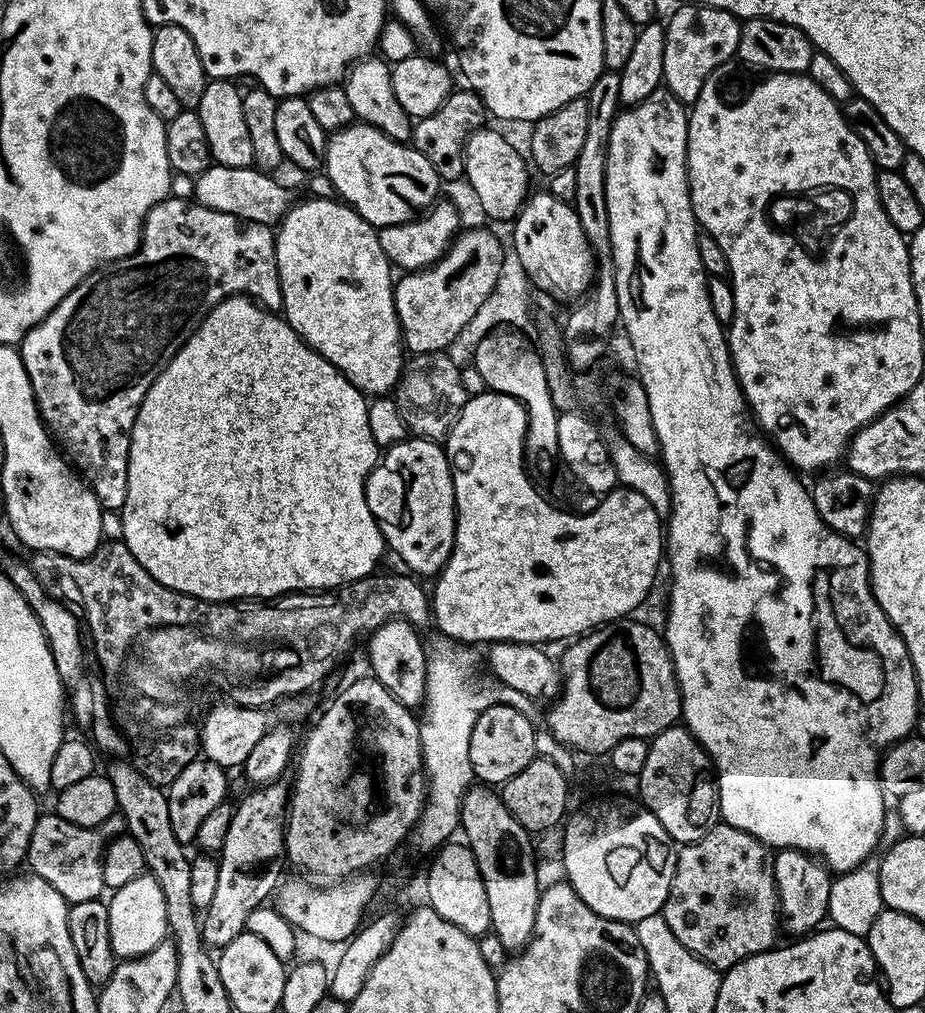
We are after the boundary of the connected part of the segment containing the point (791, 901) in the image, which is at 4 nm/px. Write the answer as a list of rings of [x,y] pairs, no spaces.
[[[782,848],[779,849],[773,855],[772,861],[774,862],[774,878],[776,879],[776,890],[780,893],[780,915],[782,917],[782,928],[783,931],[786,933],[789,932],[789,937],[792,938],[803,938],[819,929],[821,925],[825,923],[826,917],[828,916],[828,903],[830,902],[830,892],[831,886],[834,879],[833,873],[830,871],[827,864],[821,862],[815,855],[809,854],[807,852],[800,852],[797,848]]]

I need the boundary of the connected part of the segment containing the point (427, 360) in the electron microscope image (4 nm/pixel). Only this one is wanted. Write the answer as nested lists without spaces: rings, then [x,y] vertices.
[[[447,351],[418,352],[405,363],[400,381],[394,389],[394,399],[402,422],[406,422],[409,433],[422,440],[444,442],[448,431],[454,426],[468,393],[462,384],[461,367],[448,357]]]

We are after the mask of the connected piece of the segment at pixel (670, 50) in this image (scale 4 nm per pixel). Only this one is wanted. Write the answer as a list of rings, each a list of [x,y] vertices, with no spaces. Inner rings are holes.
[[[706,2],[684,4],[666,20],[666,54],[664,55],[664,84],[680,103],[690,106],[702,94],[706,78],[718,66],[729,63],[736,56],[741,21],[721,8],[711,8]]]

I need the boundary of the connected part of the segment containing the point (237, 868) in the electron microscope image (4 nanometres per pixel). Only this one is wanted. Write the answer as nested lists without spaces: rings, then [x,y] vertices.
[[[275,782],[251,789],[252,793],[239,805],[235,805],[230,818],[230,830],[226,830],[226,842],[218,853],[218,887],[214,899],[202,916],[205,945],[219,950],[225,948],[238,934],[246,930],[246,918],[264,900],[275,893],[281,883],[280,864],[276,859],[285,855],[284,829],[288,814],[290,788],[287,783]]]

